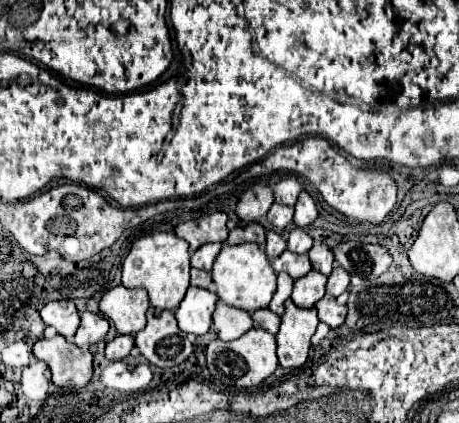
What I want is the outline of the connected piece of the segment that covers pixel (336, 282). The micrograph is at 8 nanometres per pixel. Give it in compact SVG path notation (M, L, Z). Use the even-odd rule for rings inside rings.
M335 267L329 275L329 281L327 281L327 295L331 297L339 297L343 291L347 291L349 287L349 273L343 269L343 267Z

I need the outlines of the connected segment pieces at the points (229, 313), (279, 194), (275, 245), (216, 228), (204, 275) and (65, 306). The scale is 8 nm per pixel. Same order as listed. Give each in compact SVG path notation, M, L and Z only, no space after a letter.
M217 303L217 309L213 313L213 329L219 335L219 339L223 339L223 341L239 339L243 333L253 329L251 315L237 307Z
M287 175L279 183L275 183L273 193L275 193L275 201L277 203L281 203L281 205L295 205L297 197L301 193L301 185L299 185L299 181L293 175Z
M267 231L267 243L265 243L267 257L269 257L269 259L275 259L275 257L279 257L285 249L287 249L285 239L283 239L279 233L275 233L275 231Z
M215 211L211 215L203 215L199 219L183 221L175 227L177 237L185 239L189 243L191 251L197 251L201 245L209 241L225 241L227 239L227 215L221 211Z
M191 269L191 285L209 289L209 287L211 287L211 283L213 283L213 281L211 281L211 273L201 271L201 269Z
M61 299L61 301L49 301L41 309L41 319L55 327L63 337L73 341L75 331L79 327L79 311L71 299Z

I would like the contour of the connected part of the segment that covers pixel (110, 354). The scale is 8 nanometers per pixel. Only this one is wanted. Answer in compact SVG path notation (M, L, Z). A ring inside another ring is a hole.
M117 335L113 341L107 343L105 357L111 361L121 361L121 359L129 357L133 347L135 347L135 339L131 335Z

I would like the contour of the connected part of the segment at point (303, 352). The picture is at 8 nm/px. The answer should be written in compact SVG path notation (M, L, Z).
M291 299L285 301L281 329L277 333L277 357L281 367L297 369L307 361L311 337L319 325L317 309L301 309Z

